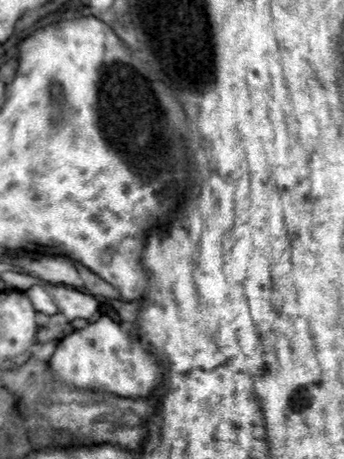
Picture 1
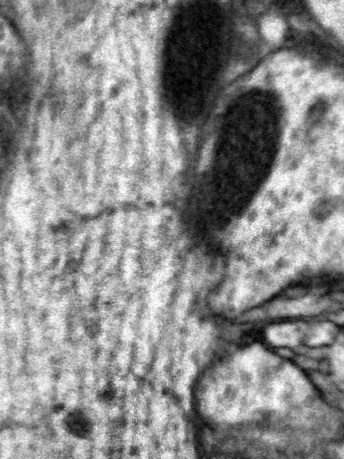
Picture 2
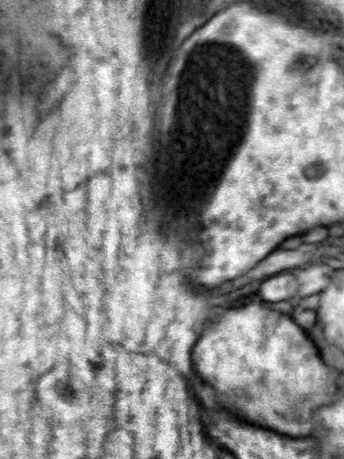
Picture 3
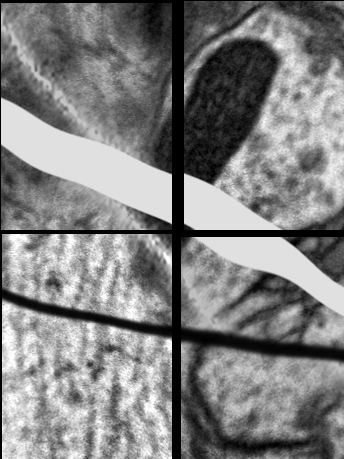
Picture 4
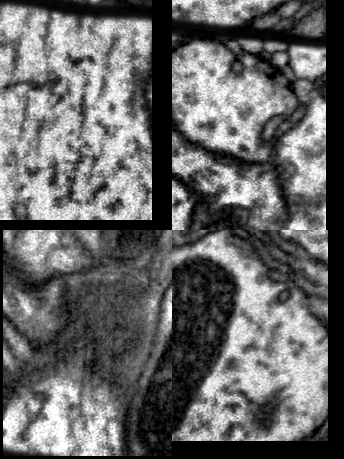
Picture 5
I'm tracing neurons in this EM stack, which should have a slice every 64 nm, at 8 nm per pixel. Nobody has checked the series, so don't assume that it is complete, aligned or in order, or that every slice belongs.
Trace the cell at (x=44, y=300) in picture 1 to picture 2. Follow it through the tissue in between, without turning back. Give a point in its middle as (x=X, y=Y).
(x=321, y=334)

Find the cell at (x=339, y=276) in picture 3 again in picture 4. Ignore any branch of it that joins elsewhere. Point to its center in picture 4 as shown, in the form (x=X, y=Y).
(x=338, y=329)

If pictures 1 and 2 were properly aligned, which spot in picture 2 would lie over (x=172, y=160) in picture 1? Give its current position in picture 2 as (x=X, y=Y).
(x=214, y=193)

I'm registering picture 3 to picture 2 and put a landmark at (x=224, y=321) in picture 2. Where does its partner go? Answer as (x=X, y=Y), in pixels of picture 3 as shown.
(x=221, y=291)

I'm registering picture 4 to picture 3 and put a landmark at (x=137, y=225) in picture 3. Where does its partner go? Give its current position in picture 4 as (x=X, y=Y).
(x=132, y=266)

